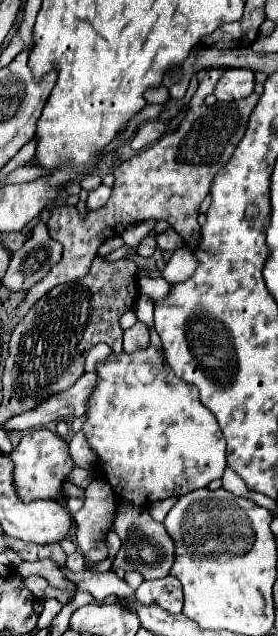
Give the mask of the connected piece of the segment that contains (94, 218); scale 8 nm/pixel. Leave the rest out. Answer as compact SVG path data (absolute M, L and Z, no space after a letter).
M253 92L243 100L217 102L213 106L205 106L203 98L197 98L195 94L177 132L165 134L151 148L123 162L113 172L113 194L101 210L93 210L87 212L87 216L81 216L77 206L53 206L47 228L53 240L63 244L63 256L49 270L49 274L29 290L17 314L25 316L27 310L51 288L73 280L81 280L89 272L89 266L97 256L99 246L103 244L101 240L119 236L123 234L123 230L137 222L165 220L175 228L175 232L183 240L189 240L187 246L193 250L201 240L197 208L209 194L211 180L217 174L217 170L225 166L227 160L233 156L233 150L245 134L249 114L253 112L257 100L259 96Z

